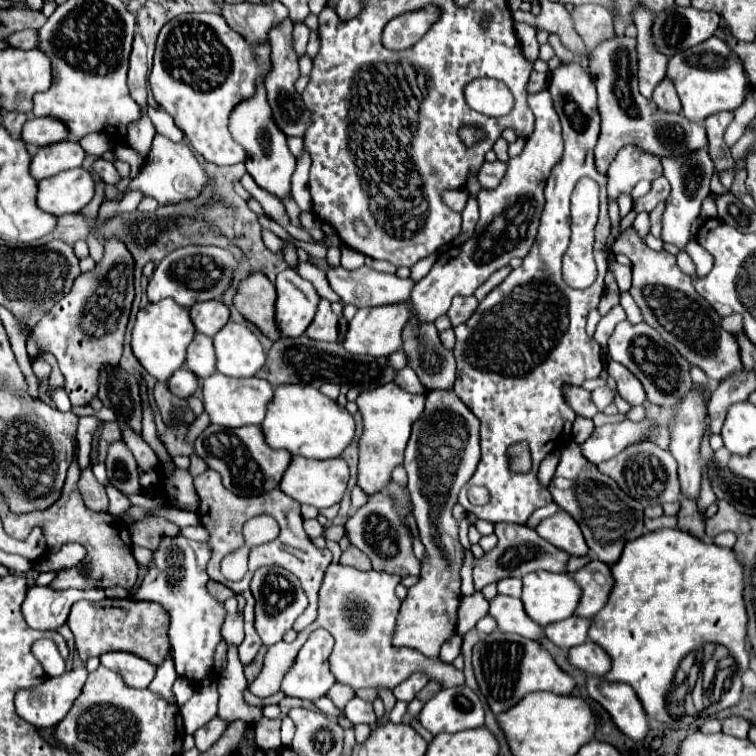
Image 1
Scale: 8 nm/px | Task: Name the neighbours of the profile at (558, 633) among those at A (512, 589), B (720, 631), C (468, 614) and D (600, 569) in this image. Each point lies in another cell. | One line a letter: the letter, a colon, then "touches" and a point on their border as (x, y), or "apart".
A: apart
B: touches (589, 629)
C: apart
D: touches (581, 616)

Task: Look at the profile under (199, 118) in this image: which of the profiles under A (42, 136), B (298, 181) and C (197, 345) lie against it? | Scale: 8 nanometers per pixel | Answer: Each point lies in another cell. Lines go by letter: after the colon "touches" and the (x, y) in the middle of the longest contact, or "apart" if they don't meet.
A: apart
B: apart
C: apart

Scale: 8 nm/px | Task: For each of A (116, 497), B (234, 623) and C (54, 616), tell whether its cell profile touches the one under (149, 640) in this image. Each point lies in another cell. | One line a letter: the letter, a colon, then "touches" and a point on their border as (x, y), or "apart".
A: apart
B: apart
C: touches (80, 600)

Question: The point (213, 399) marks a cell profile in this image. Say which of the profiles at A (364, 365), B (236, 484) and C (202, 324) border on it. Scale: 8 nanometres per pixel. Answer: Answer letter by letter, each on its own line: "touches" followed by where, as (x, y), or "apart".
A: touches (265, 380)
B: touches (235, 427)
C: apart

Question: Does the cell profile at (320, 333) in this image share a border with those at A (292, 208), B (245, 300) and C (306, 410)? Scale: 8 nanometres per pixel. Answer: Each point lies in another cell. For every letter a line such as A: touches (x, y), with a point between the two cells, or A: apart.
A: apart
B: apart
C: apart

